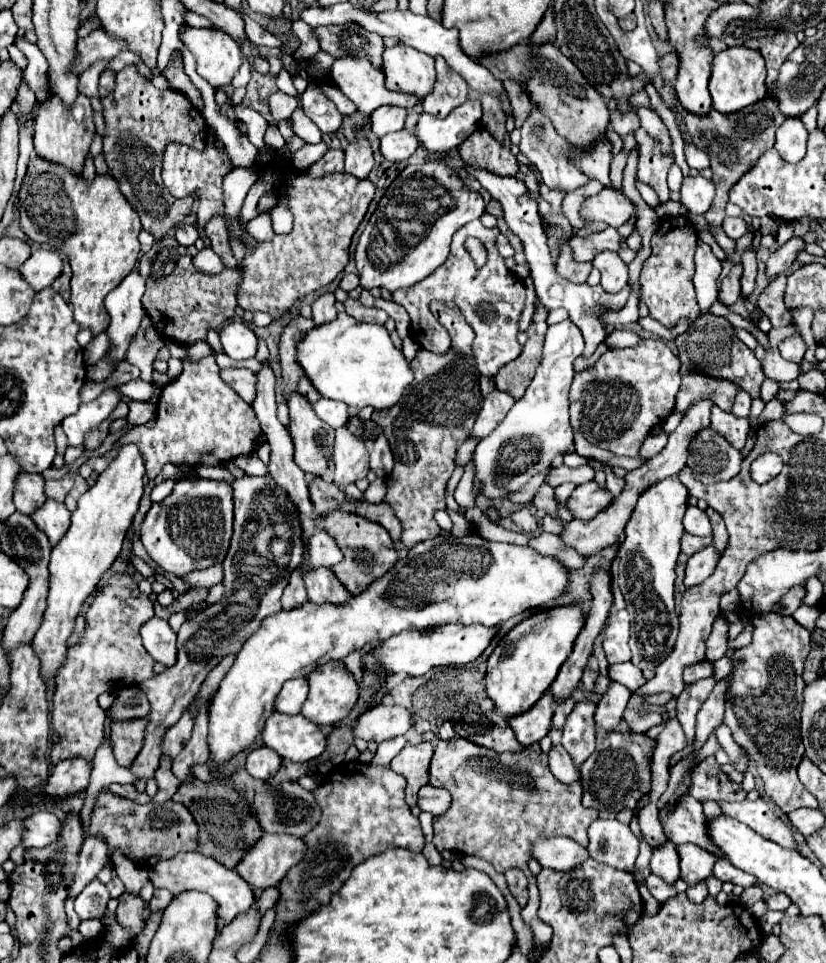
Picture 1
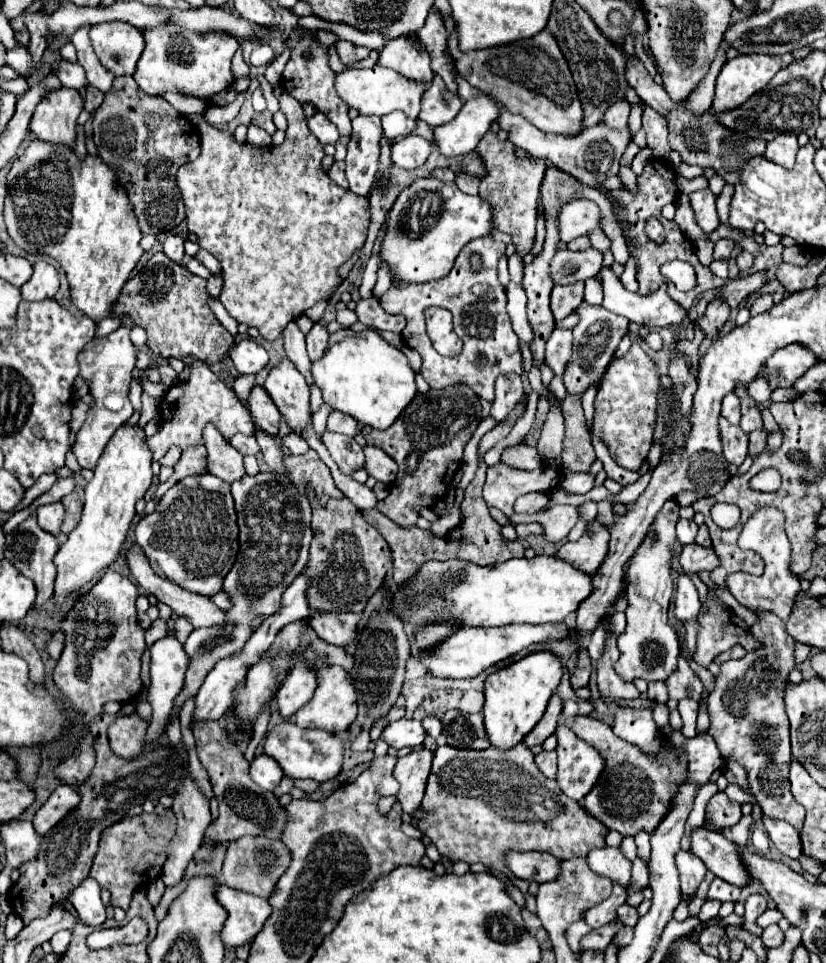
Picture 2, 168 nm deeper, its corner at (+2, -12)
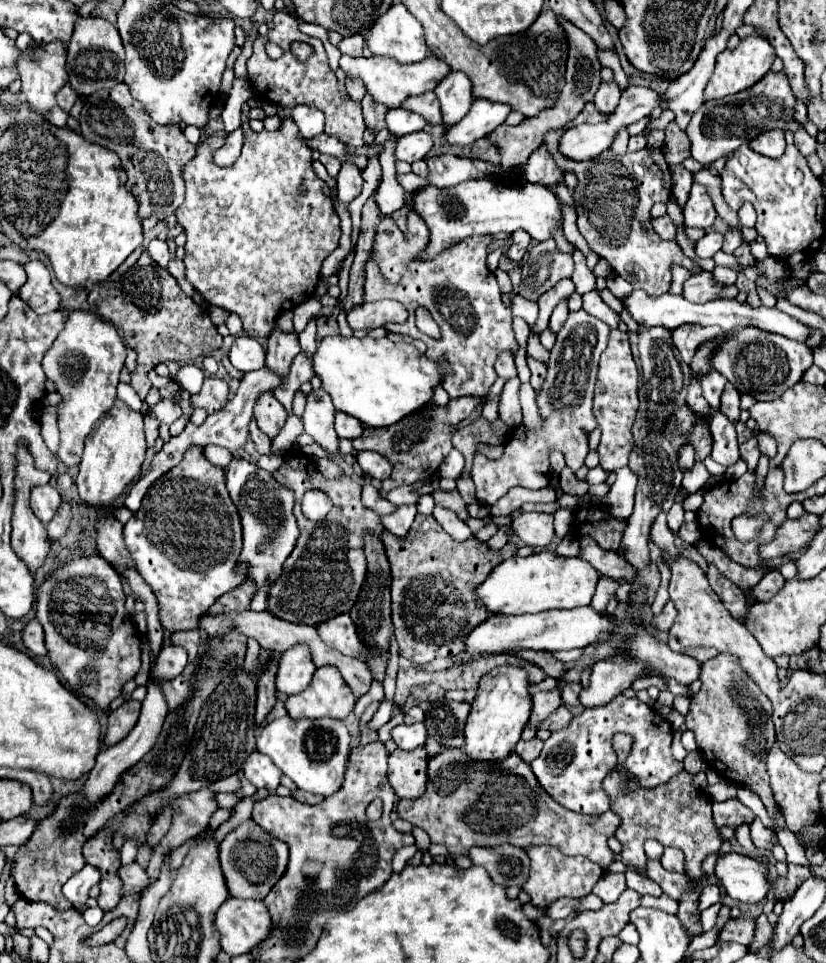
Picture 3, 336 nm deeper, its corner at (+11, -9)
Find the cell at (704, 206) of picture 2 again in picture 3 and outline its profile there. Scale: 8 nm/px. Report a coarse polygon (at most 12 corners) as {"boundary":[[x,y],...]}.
{"boundary":[[692,184],[686,226],[710,230],[716,210],[704,186]]}

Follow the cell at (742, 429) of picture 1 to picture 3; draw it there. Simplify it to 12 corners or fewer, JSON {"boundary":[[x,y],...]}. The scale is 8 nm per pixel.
{"boundary":[[714,412],[710,456],[722,466],[740,460],[734,424]]}

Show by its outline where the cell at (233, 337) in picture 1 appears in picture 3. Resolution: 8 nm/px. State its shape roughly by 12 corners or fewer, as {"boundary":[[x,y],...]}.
{"boundary":[[242,336],[230,348],[240,372],[266,364],[266,350],[256,338]]}

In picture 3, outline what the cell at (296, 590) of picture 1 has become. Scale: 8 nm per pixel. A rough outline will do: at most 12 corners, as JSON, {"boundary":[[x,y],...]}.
{"boundary":[[276,662],[258,680],[256,726],[276,704]]}

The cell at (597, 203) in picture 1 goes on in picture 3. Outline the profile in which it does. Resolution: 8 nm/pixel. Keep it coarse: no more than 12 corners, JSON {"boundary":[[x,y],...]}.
{"boundary":[[468,180],[424,188],[430,228],[422,258],[468,236],[522,228],[548,240],[562,224],[540,184]]}

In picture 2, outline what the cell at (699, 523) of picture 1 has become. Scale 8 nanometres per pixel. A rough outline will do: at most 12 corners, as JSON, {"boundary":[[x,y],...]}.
{"boundary":[[679,519],[677,541],[695,543],[697,525],[691,519]]}

